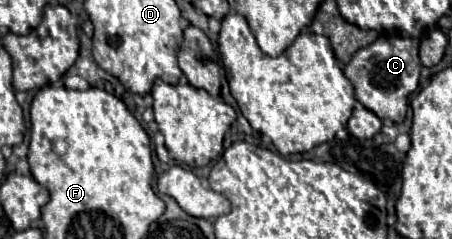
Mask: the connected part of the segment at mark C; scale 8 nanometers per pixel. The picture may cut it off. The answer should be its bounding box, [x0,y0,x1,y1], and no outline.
[344,35,422,123]

